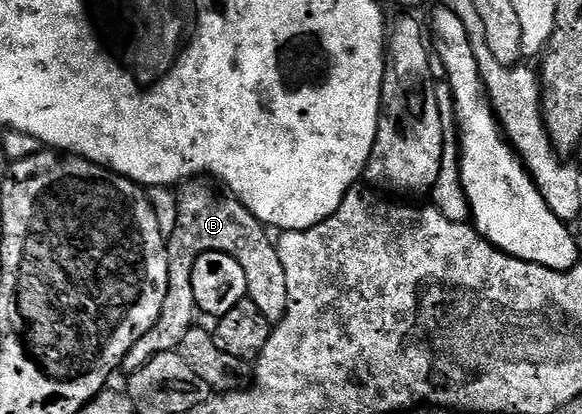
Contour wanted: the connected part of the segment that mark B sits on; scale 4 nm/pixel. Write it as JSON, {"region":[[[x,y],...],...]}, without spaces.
{"region":[[[198,176],[185,183],[176,195],[178,227],[168,238],[170,259],[164,308],[152,329],[139,336],[136,344],[132,344],[132,348],[124,356],[120,370],[126,376],[144,368],[144,364],[148,364],[152,356],[169,350],[177,351],[180,340],[184,338],[184,332],[190,330],[190,310],[195,309],[192,296],[192,268],[203,250],[224,252],[232,256],[232,260],[236,260],[240,268],[244,268],[244,276],[248,280],[246,292],[249,301],[254,302],[256,308],[260,308],[264,320],[277,324],[285,316],[288,308],[288,282],[284,280],[284,264],[280,264],[278,247],[269,240],[267,227],[259,222],[258,217],[237,196],[206,176]]]}

